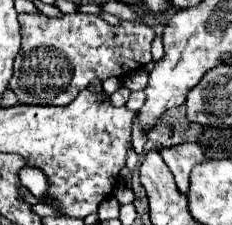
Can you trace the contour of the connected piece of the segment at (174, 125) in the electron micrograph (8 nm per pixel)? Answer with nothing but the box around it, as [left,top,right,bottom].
[148,106,204,150]

